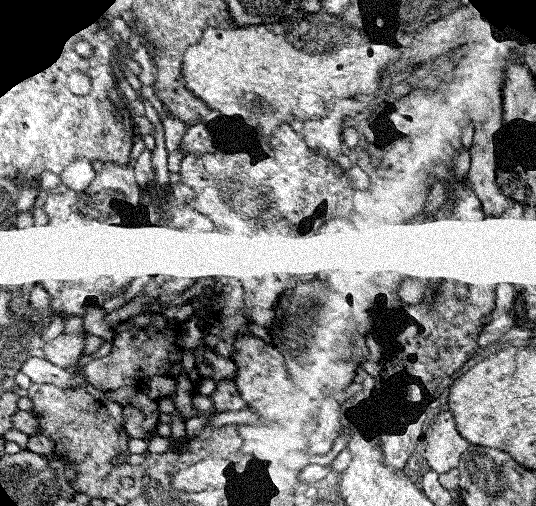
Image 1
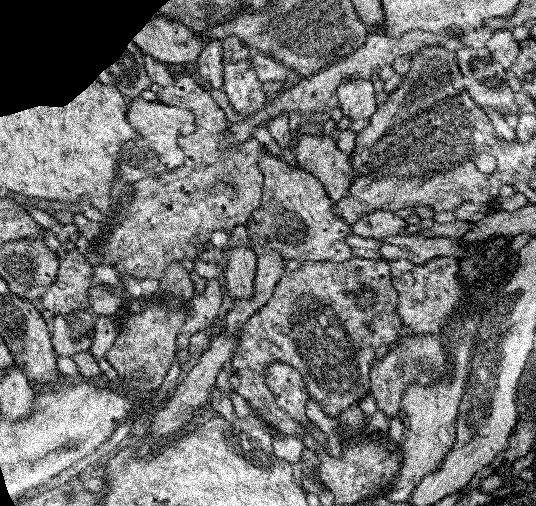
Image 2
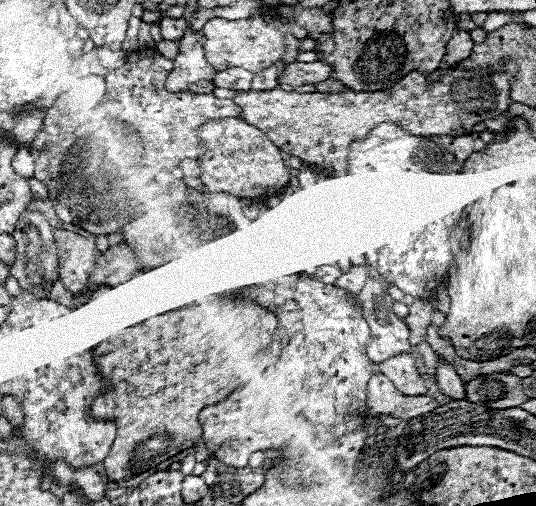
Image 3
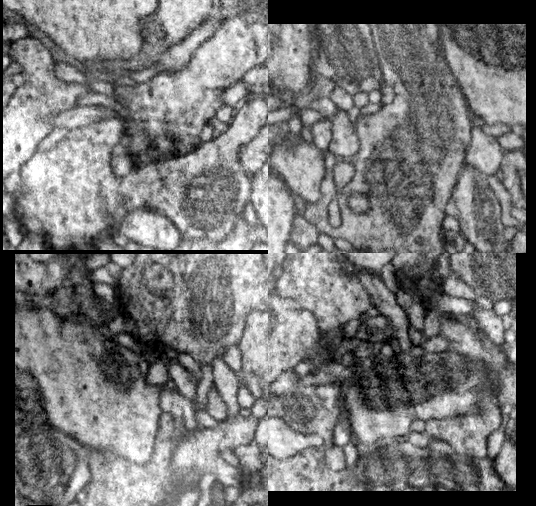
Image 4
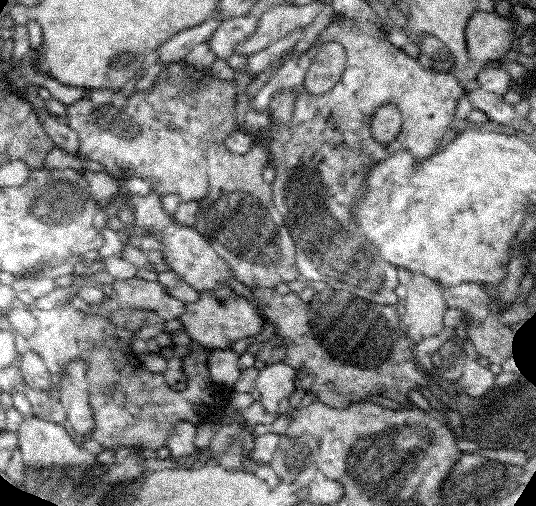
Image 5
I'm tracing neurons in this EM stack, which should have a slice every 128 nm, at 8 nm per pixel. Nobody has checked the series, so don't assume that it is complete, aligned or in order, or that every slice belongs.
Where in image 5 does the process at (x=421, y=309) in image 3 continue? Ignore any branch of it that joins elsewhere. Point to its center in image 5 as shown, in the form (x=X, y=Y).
(x=231, y=31)

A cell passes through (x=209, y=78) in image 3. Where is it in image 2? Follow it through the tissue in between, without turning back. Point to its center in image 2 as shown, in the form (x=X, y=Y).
(x=322, y=158)

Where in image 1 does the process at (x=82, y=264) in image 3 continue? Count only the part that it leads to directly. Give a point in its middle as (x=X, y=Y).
(x=444, y=445)

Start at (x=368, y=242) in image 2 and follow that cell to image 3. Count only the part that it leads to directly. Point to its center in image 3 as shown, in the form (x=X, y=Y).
(x=300, y=74)

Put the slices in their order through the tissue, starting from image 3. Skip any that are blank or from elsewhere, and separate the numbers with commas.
3, 5, 1, 4, 2

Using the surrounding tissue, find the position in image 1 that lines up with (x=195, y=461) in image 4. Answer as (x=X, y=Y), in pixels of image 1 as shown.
(x=157, y=88)

